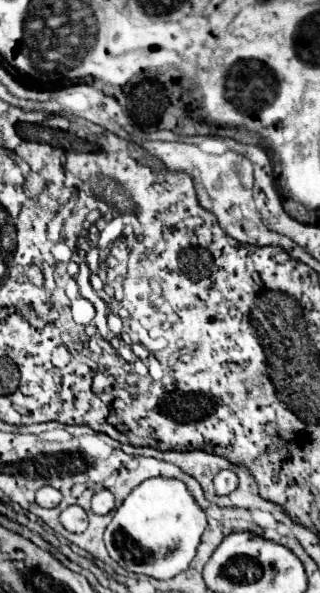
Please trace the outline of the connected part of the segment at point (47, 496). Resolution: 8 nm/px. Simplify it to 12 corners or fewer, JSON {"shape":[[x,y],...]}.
{"shape":[[40,487],[36,503],[40,507],[56,507],[62,495],[54,487]]}

